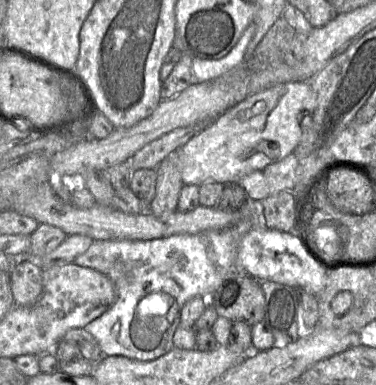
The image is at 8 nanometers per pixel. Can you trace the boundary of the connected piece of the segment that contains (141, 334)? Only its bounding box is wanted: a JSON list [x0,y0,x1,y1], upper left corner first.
[74,198,265,361]

